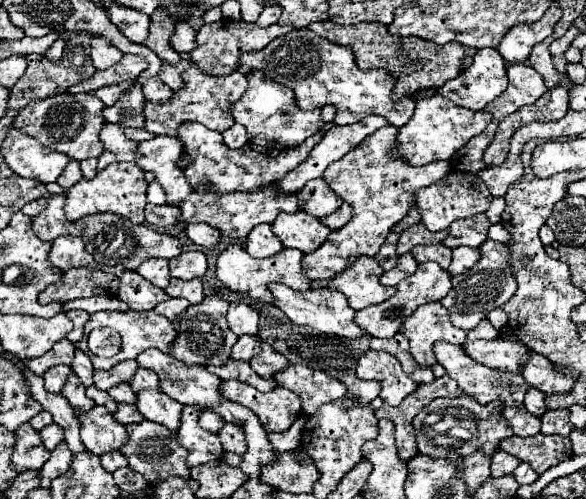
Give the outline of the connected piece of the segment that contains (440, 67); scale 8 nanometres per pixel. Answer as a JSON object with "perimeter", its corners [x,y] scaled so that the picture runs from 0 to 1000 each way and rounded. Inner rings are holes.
{"perimeter":[[[543,42],[526,50],[529,62],[549,70],[553,78],[563,78],[573,90],[597,94],[608,110],[614,138],[638,138],[638,134],[659,134],[676,154],[676,178],[672,186],[679,194],[686,190],[710,190],[717,178],[747,178],[761,162],[778,158],[788,142],[792,126],[792,94],[778,82],[768,82],[761,90],[734,90],[730,82],[720,82],[713,74],[666,74],[662,54],[655,50],[573,50],[567,42]]]}

